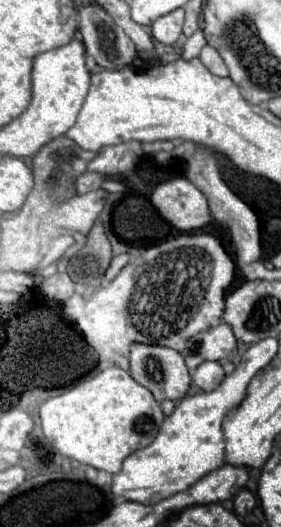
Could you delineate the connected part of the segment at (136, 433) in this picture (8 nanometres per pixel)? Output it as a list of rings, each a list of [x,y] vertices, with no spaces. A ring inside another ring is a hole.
[[[119,366],[107,368],[95,378],[88,372],[77,382],[75,388],[49,398],[41,406],[43,434],[63,456],[115,474],[131,452],[149,446],[165,414],[151,390],[137,384],[131,374]]]

